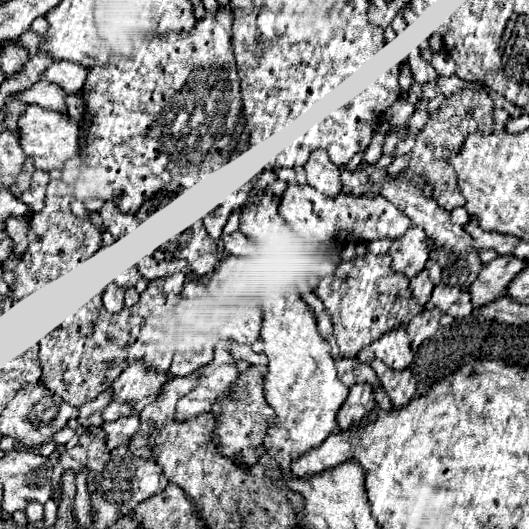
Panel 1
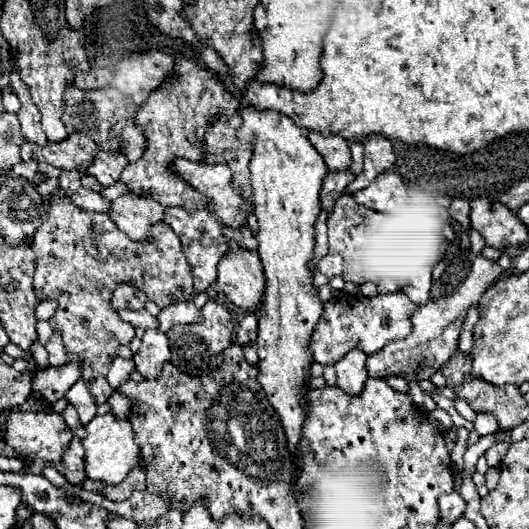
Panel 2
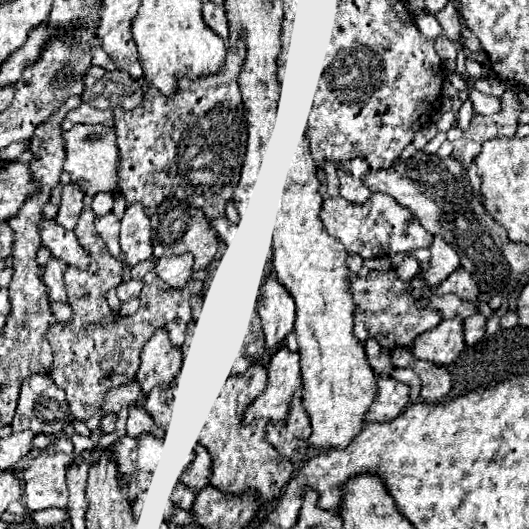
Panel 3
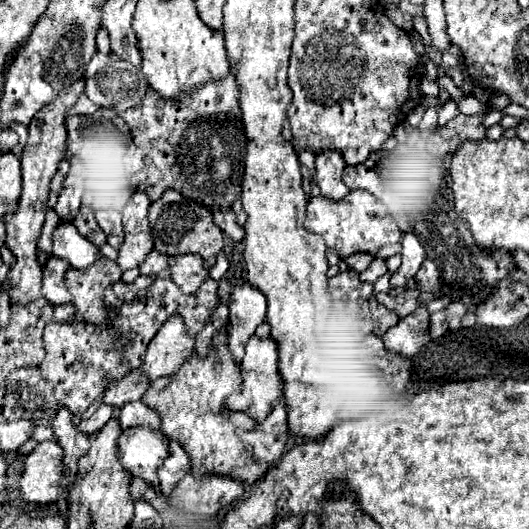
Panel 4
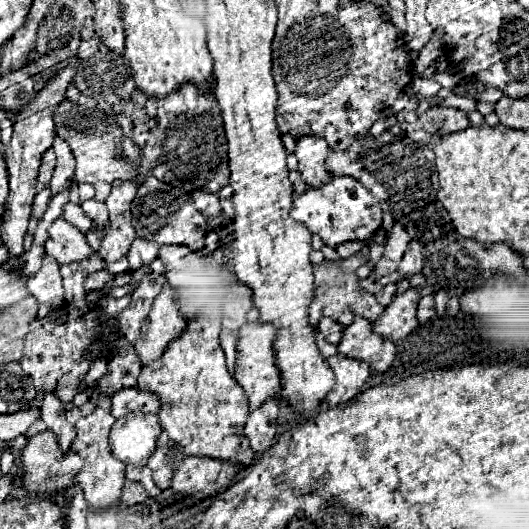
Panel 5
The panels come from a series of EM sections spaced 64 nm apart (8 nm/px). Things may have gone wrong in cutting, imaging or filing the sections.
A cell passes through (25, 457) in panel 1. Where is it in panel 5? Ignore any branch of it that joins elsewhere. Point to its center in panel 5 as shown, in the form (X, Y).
(45, 469)

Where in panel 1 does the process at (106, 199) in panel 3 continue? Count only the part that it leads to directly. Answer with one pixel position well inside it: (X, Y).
(71, 173)

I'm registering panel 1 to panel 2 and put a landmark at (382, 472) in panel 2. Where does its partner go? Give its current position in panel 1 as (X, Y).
(320, 56)

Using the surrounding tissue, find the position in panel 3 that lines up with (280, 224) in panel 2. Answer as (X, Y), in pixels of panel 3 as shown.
(319, 342)

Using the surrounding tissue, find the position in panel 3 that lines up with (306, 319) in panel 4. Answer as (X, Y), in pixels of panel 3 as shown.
(332, 323)

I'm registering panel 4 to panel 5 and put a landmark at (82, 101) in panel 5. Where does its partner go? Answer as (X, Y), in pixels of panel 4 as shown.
(99, 109)

